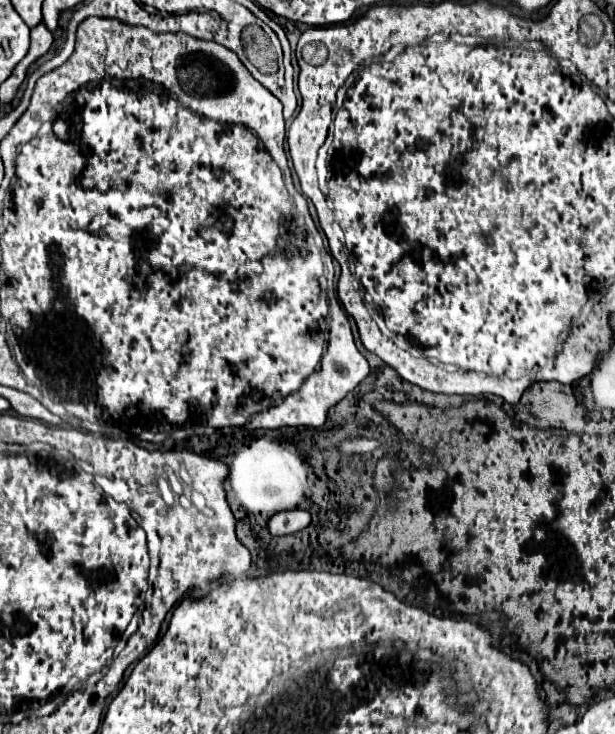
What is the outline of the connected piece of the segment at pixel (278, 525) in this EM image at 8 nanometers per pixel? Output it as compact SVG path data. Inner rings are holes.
M285 510L285 512L277 512L269 520L269 532L273 536L295 534L295 532L307 528L309 522L311 522L311 514L307 510Z

